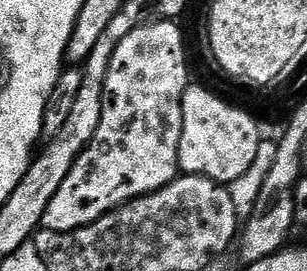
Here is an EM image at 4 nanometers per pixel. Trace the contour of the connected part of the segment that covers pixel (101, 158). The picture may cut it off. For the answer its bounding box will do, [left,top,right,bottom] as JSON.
[41,19,192,233]

